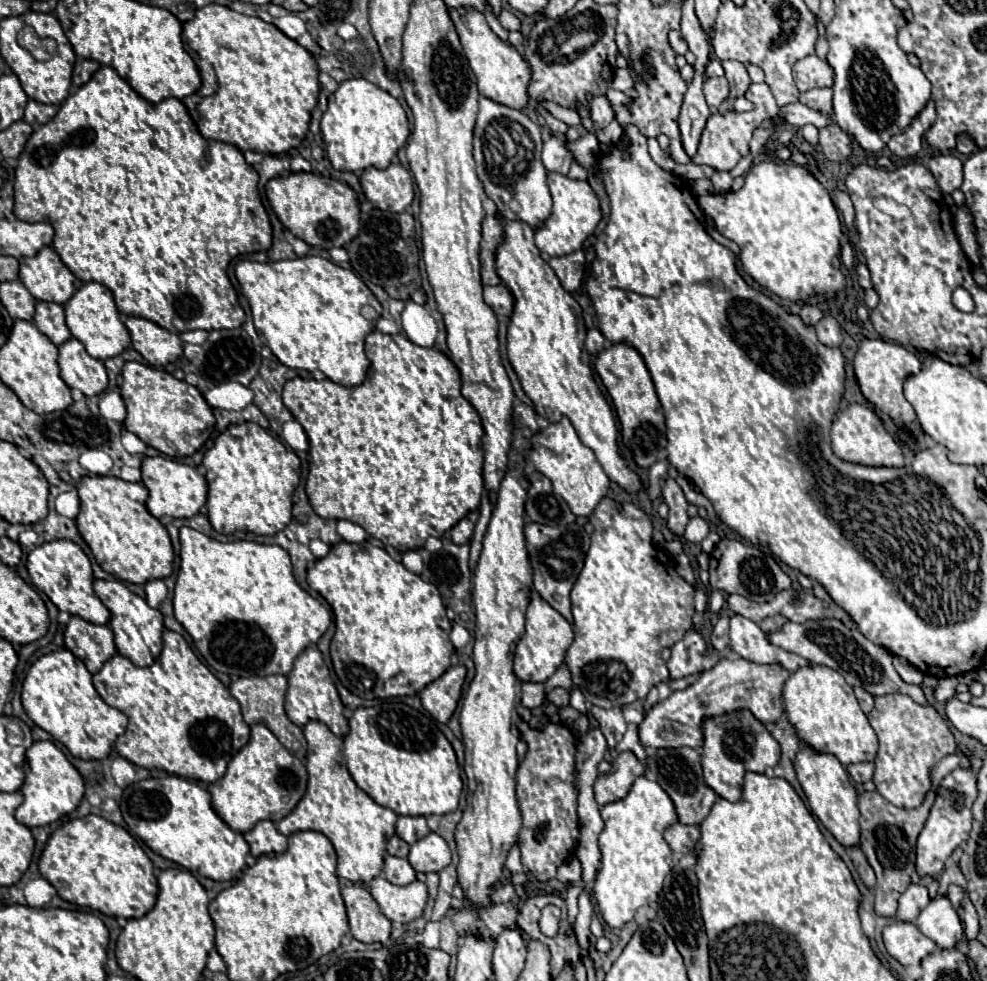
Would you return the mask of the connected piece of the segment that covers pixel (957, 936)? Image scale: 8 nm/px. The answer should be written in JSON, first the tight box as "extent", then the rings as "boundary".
{"extent":[917,898,963,948],"boundary":[[[933,898],[917,918],[917,928],[931,938],[937,948],[953,948],[963,938],[963,924],[959,912],[953,910],[949,898]]]}

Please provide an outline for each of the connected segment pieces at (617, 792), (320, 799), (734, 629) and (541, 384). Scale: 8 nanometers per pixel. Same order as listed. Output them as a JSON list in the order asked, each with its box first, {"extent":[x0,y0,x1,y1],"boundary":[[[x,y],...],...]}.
[{"extent":[595,752,645,806],"boundary":[[[621,752],[613,762],[613,770],[595,780],[595,800],[603,806],[627,796],[633,780],[645,774],[645,764],[631,752]]]},{"extent":[277,722,397,884],"boundary":[[[307,722],[303,726],[303,734],[307,740],[307,792],[299,804],[277,824],[277,830],[285,836],[299,830],[323,832],[337,852],[337,876],[367,884],[383,870],[385,844],[387,838],[395,834],[397,814],[385,806],[379,806],[353,782],[341,752],[343,740],[335,736],[323,722]]]},{"extent":[729,614,813,672],"boundary":[[[733,614],[729,624],[731,624],[731,630],[729,630],[731,648],[739,656],[743,656],[743,658],[747,658],[755,664],[773,664],[773,662],[777,662],[783,668],[787,668],[789,672],[795,672],[797,668],[813,666],[813,662],[769,644],[767,638],[765,638],[765,632],[755,622],[751,622],[749,618],[743,618],[741,614]]]},{"extent":[495,214,641,492],"boundary":[[[495,214],[495,216],[499,218],[499,222],[503,226],[503,240],[495,250],[495,266],[497,266],[497,274],[499,274],[501,282],[513,294],[513,314],[511,314],[511,322],[507,328],[507,354],[509,354],[509,360],[523,384],[523,390],[533,400],[537,414],[541,418],[545,418],[547,422],[559,422],[561,416],[567,416],[571,420],[573,428],[577,430],[579,438],[583,440],[583,444],[595,452],[605,474],[613,482],[623,486],[625,490],[637,492],[641,486],[639,476],[627,466],[627,462],[617,452],[615,416],[613,416],[609,402],[605,400],[603,392],[599,390],[599,386],[595,382],[591,362],[589,362],[591,358],[589,358],[587,350],[583,348],[587,328],[583,324],[581,306],[567,290],[563,290],[559,278],[551,270],[551,266],[541,258],[541,252],[533,242],[533,228],[527,226],[527,222],[519,222],[519,220],[507,222],[507,220],[503,220],[501,214]]]}]

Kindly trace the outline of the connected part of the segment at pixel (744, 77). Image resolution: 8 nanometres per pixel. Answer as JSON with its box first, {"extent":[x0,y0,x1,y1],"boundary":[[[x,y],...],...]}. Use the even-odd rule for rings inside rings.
{"extent":[721,60,751,102],"boundary":[[[725,60],[721,64],[725,68],[725,78],[727,78],[729,86],[731,86],[731,98],[729,98],[729,102],[735,102],[737,98],[745,96],[745,92],[749,90],[749,84],[751,84],[749,74],[747,74],[747,70],[745,70],[745,66],[741,62]]]}

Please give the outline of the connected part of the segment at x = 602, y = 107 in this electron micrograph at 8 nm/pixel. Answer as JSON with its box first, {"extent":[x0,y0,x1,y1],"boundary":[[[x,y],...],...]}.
{"extent":[589,96,615,130],"boundary":[[[599,96],[599,98],[593,98],[591,100],[591,116],[589,116],[593,122],[595,122],[595,128],[601,130],[605,128],[613,118],[615,118],[615,112],[611,108],[611,102],[605,98],[605,96]]]}

